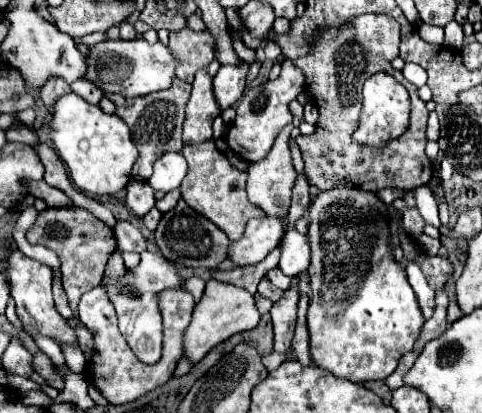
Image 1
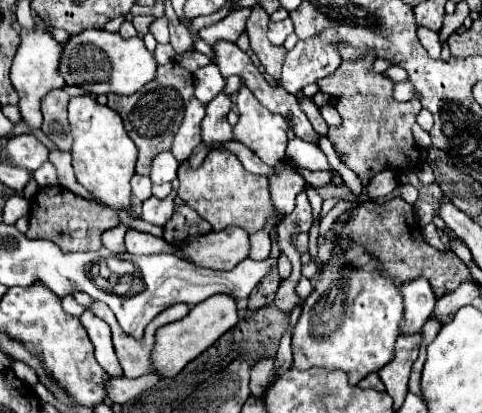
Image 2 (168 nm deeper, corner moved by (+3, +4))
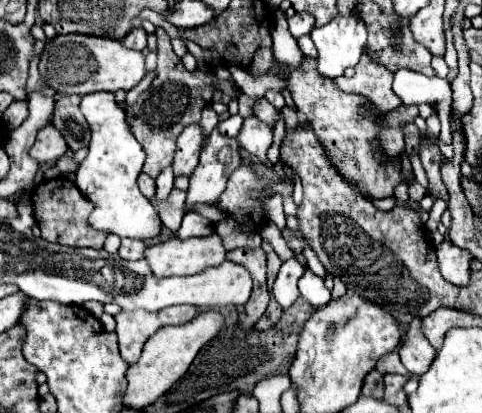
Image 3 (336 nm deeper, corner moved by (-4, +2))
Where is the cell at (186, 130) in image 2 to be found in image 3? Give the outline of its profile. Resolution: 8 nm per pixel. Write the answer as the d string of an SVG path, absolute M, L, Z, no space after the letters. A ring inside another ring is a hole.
M200 123L188 125L180 133L176 155L174 155L174 161L172 161L176 175L190 175L196 169L200 149L202 149L202 141L204 141L204 133L200 129Z

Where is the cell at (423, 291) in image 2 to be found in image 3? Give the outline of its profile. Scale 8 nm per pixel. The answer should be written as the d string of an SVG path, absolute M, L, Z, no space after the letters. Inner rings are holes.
M414 317L410 321L404 345L398 349L398 353L400 353L402 365L410 373L422 375L422 373L428 371L428 367L430 367L430 363L432 363L432 359L436 355L436 349L432 349L432 345L428 345L426 337L414 335L414 333L410 333L410 329L422 329L422 317Z

